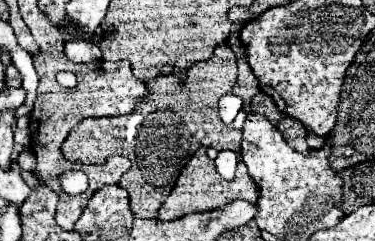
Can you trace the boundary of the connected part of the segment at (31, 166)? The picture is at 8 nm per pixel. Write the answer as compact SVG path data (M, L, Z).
M24 149L19 154L16 161L19 164L20 168L24 171L34 171L37 165L37 161L34 154L27 149Z

